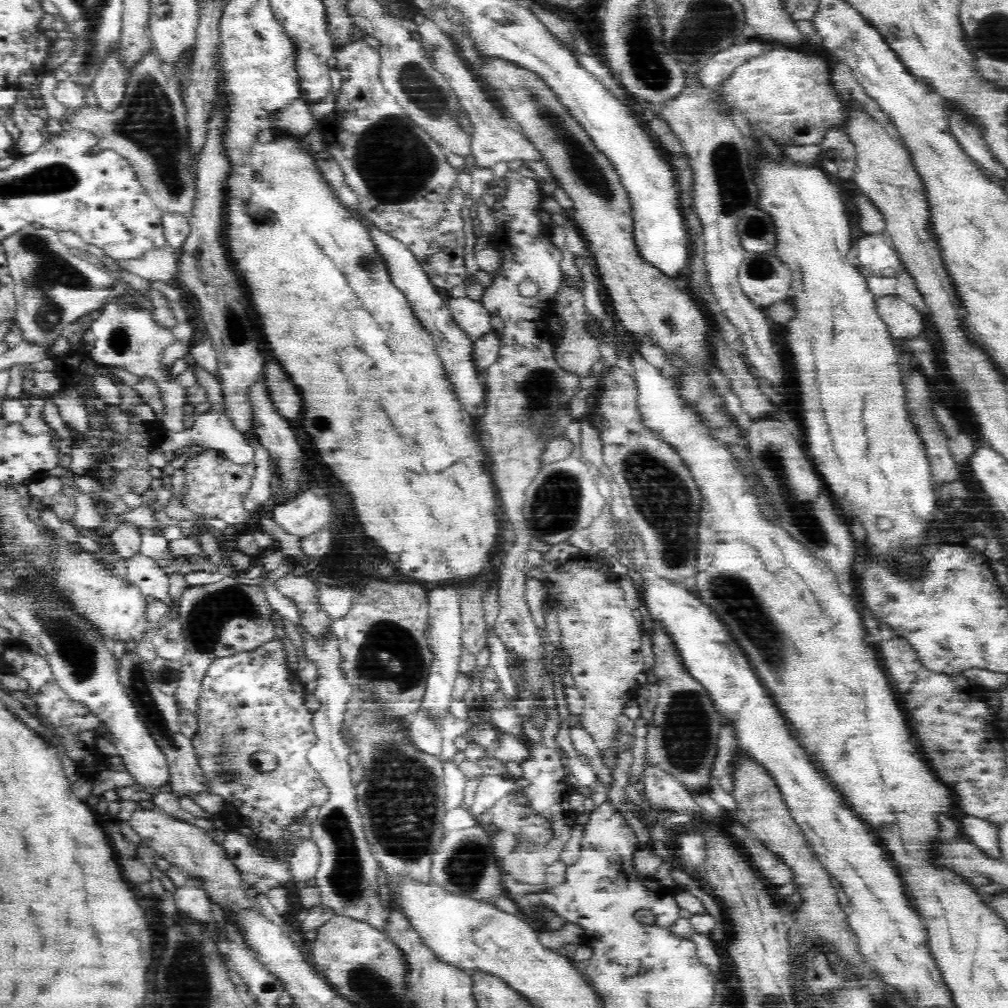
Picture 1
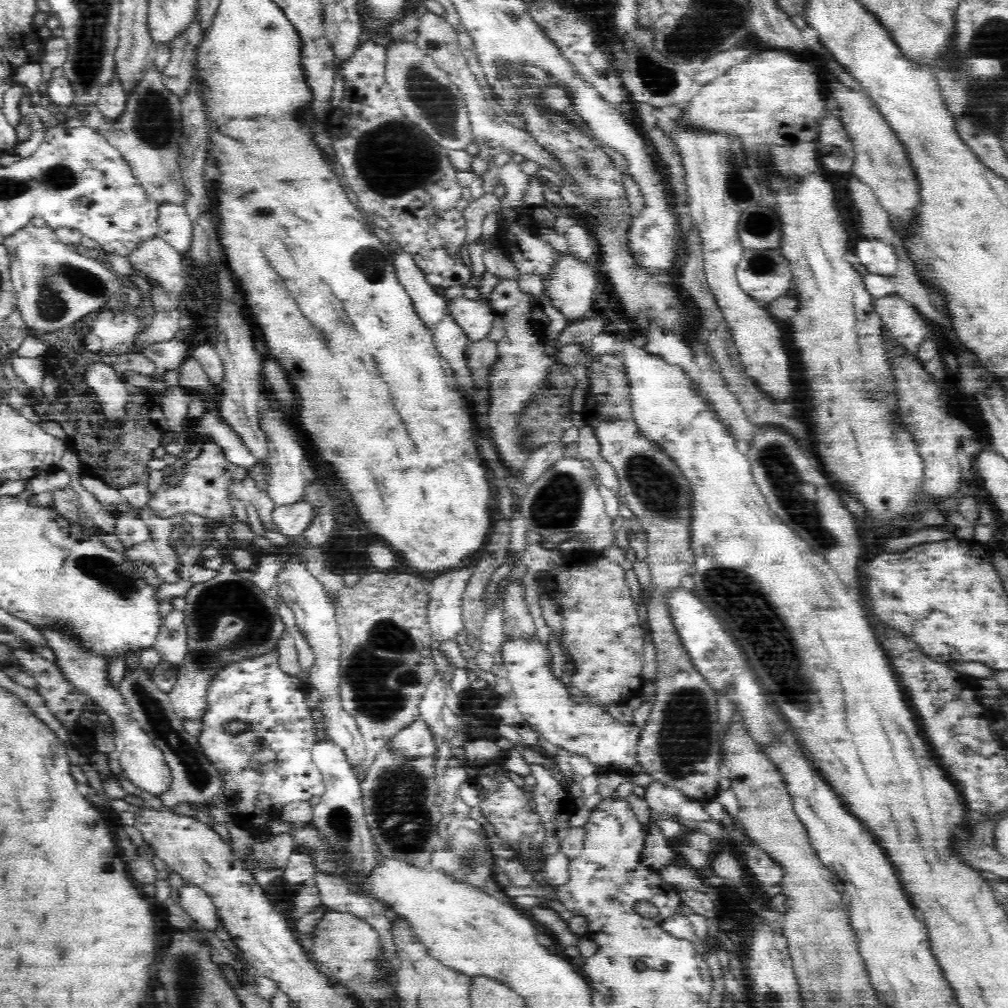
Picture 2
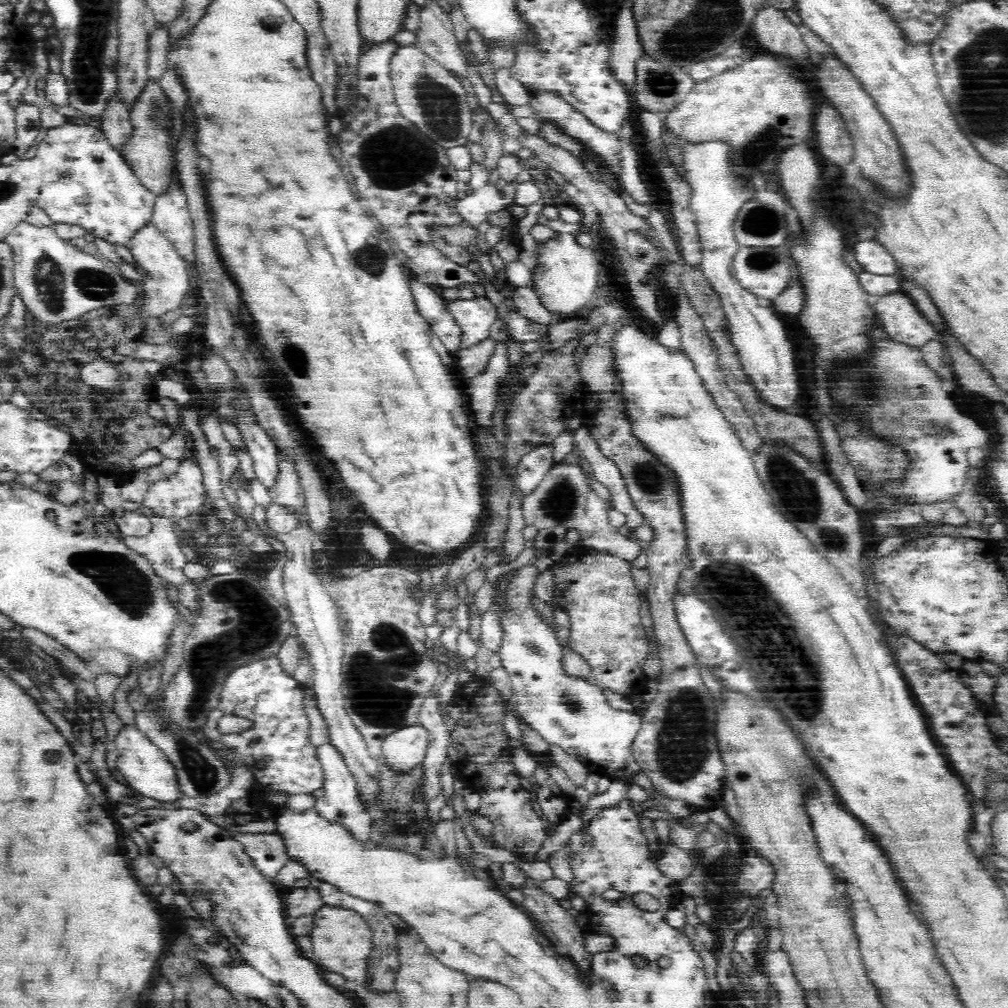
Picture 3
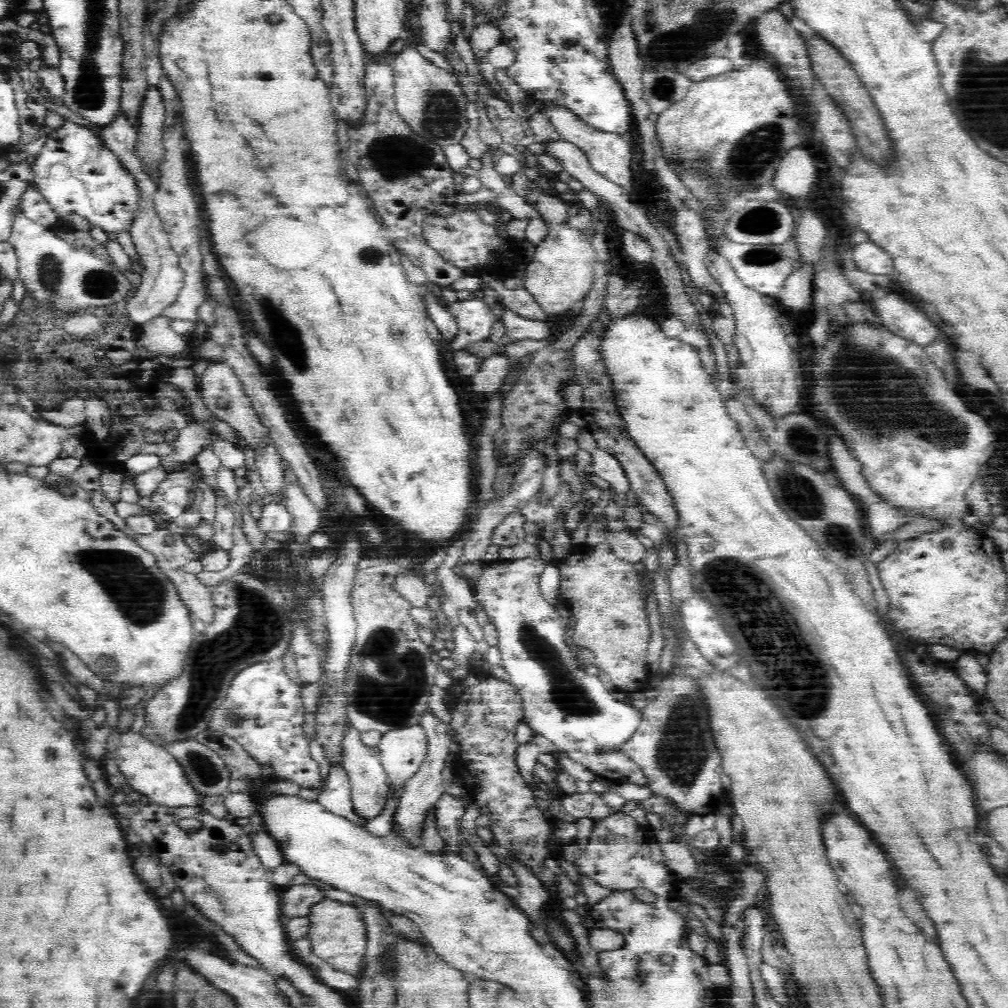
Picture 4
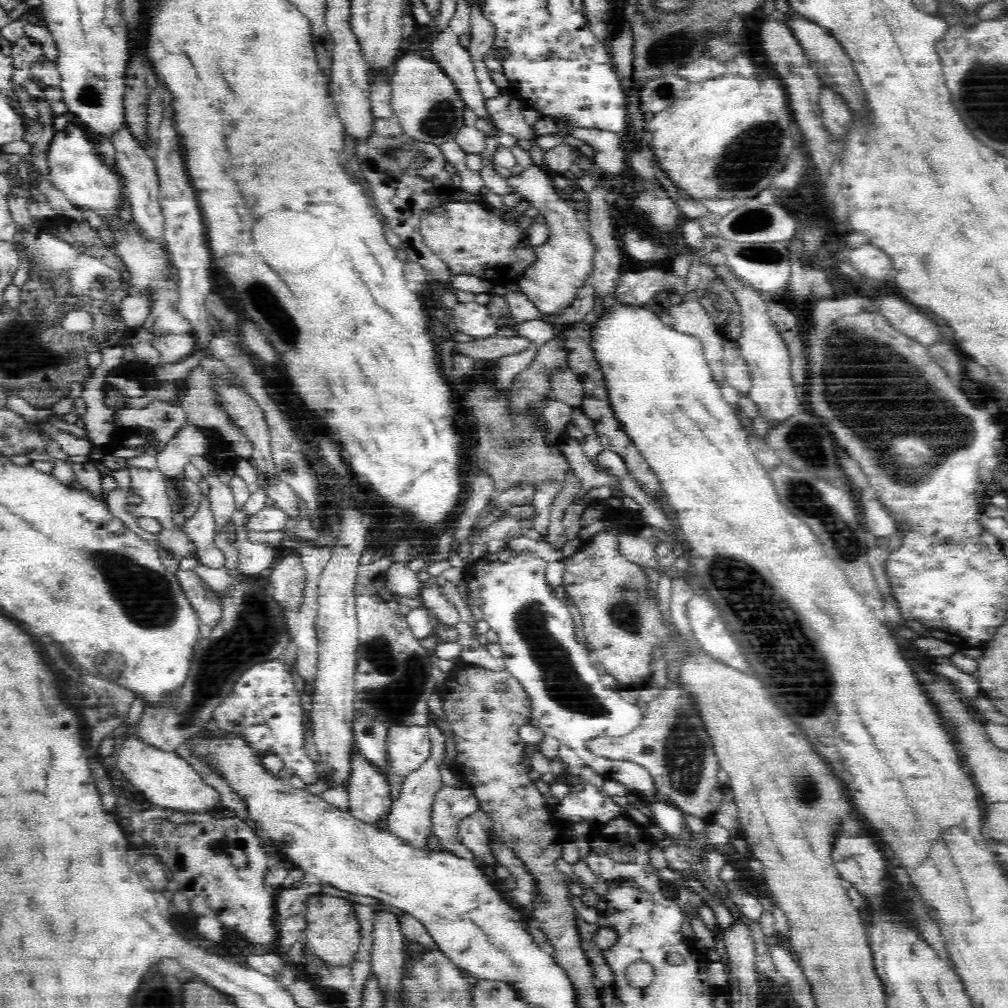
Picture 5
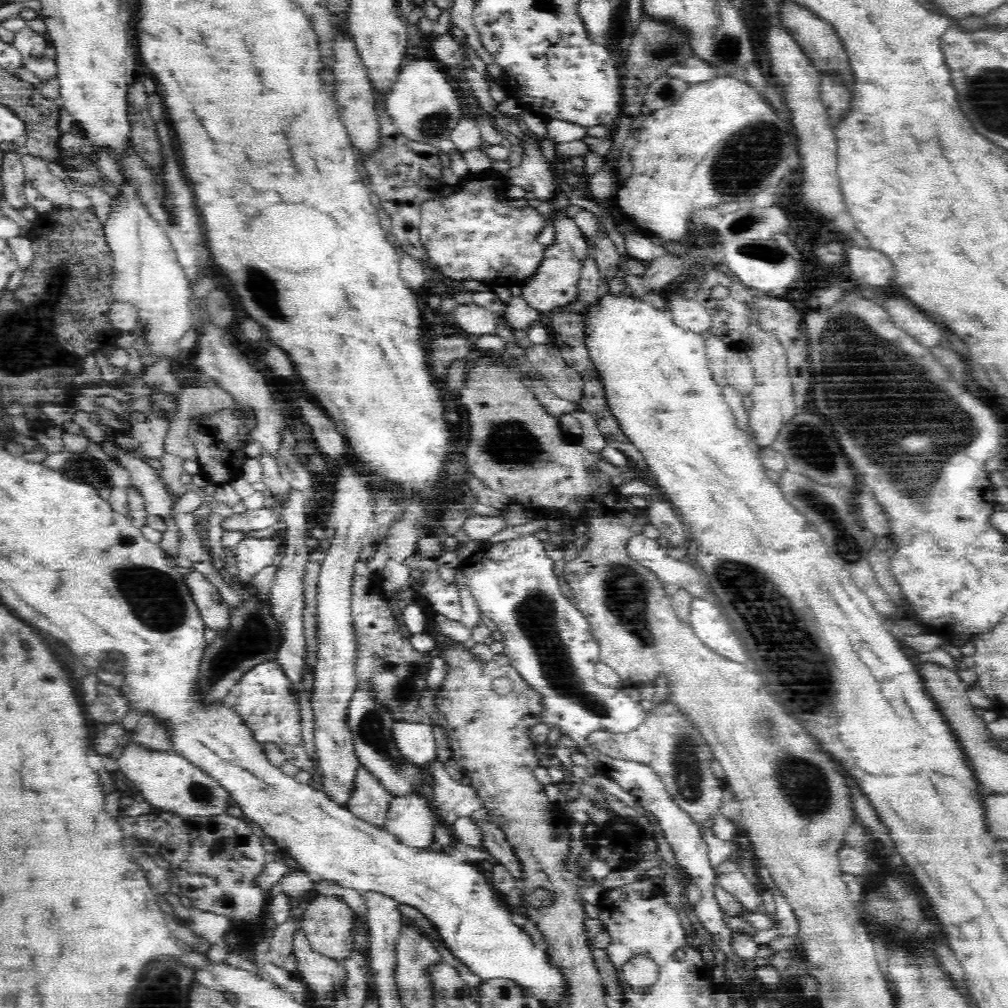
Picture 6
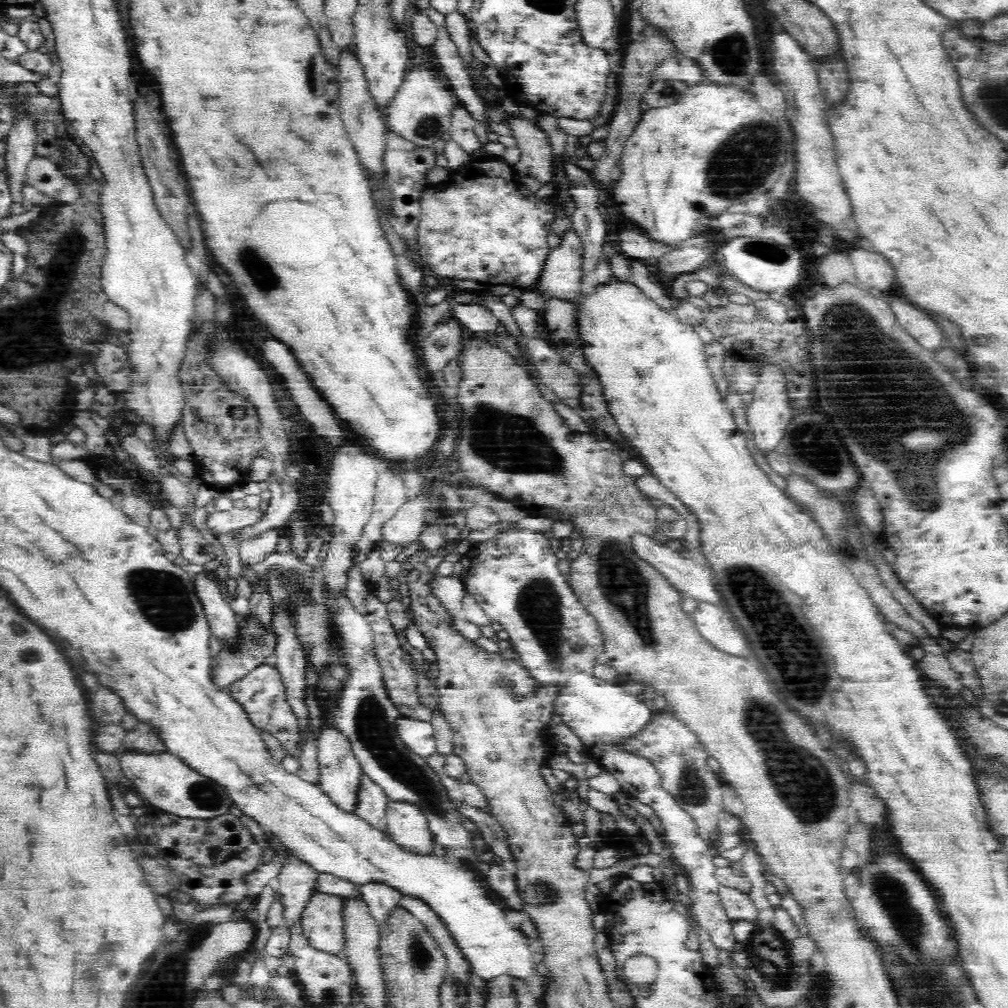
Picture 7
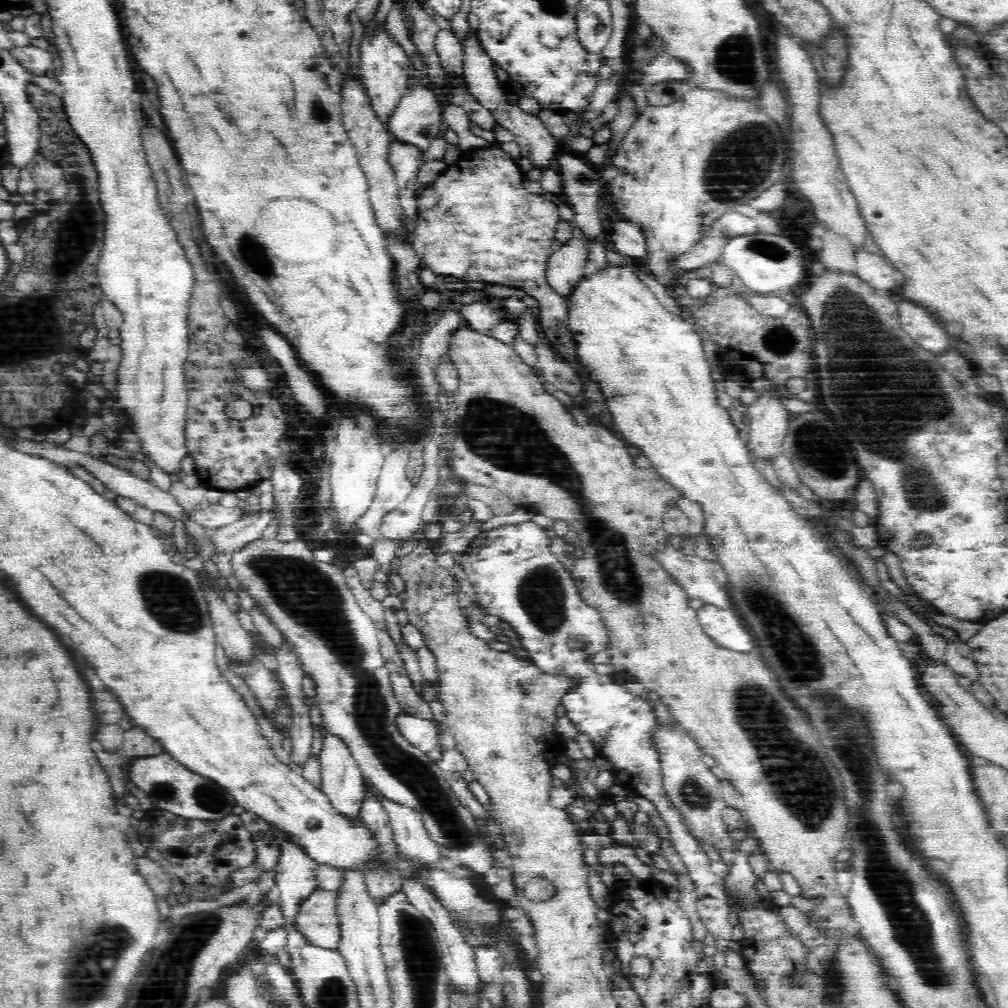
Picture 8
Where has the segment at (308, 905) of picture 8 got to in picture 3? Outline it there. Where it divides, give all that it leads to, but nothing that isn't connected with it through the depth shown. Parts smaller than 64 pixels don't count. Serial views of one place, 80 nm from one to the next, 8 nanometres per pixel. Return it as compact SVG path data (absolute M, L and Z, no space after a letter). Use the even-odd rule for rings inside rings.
M322 904L312 912L311 952L317 957L319 967L343 974L362 984L365 974L365 960L372 950L372 931L368 923L351 908Z

